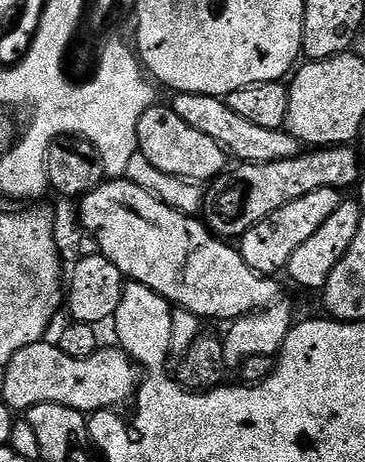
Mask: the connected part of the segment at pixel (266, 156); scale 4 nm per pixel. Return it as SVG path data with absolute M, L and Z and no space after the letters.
M177 93L172 96L173 112L191 125L199 133L211 137L220 147L225 148L230 156L233 155L241 163L270 163L271 161L287 161L291 157L302 154L303 144L291 133L284 129L263 129L259 125L239 117L225 104L224 98L203 93Z

